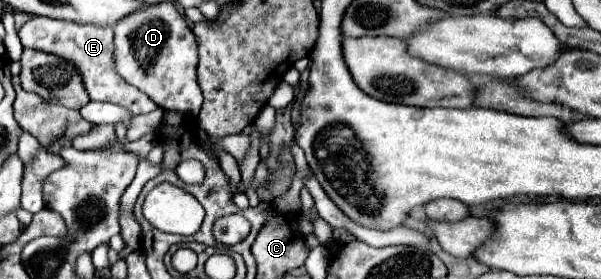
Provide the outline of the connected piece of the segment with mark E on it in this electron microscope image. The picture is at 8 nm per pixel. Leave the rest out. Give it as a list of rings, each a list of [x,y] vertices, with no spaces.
[[[32,17],[20,31],[20,41],[24,47],[40,49],[48,53],[56,53],[58,57],[70,59],[78,65],[80,75],[84,77],[86,91],[92,101],[108,101],[116,103],[120,107],[130,109],[134,115],[150,113],[158,109],[154,101],[150,101],[148,95],[132,89],[116,71],[114,65],[114,31],[112,27],[100,27],[100,25],[84,25],[76,21],[64,21],[64,19],[48,19],[48,17]]]

